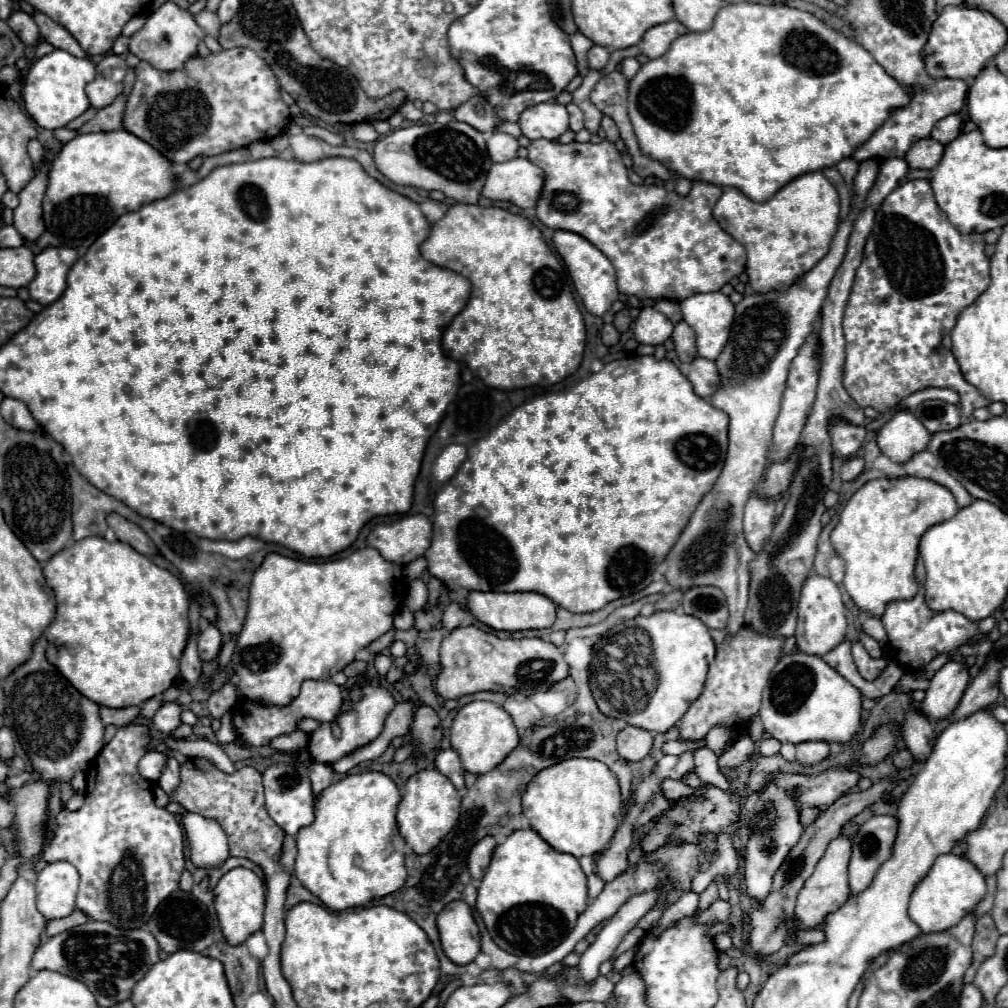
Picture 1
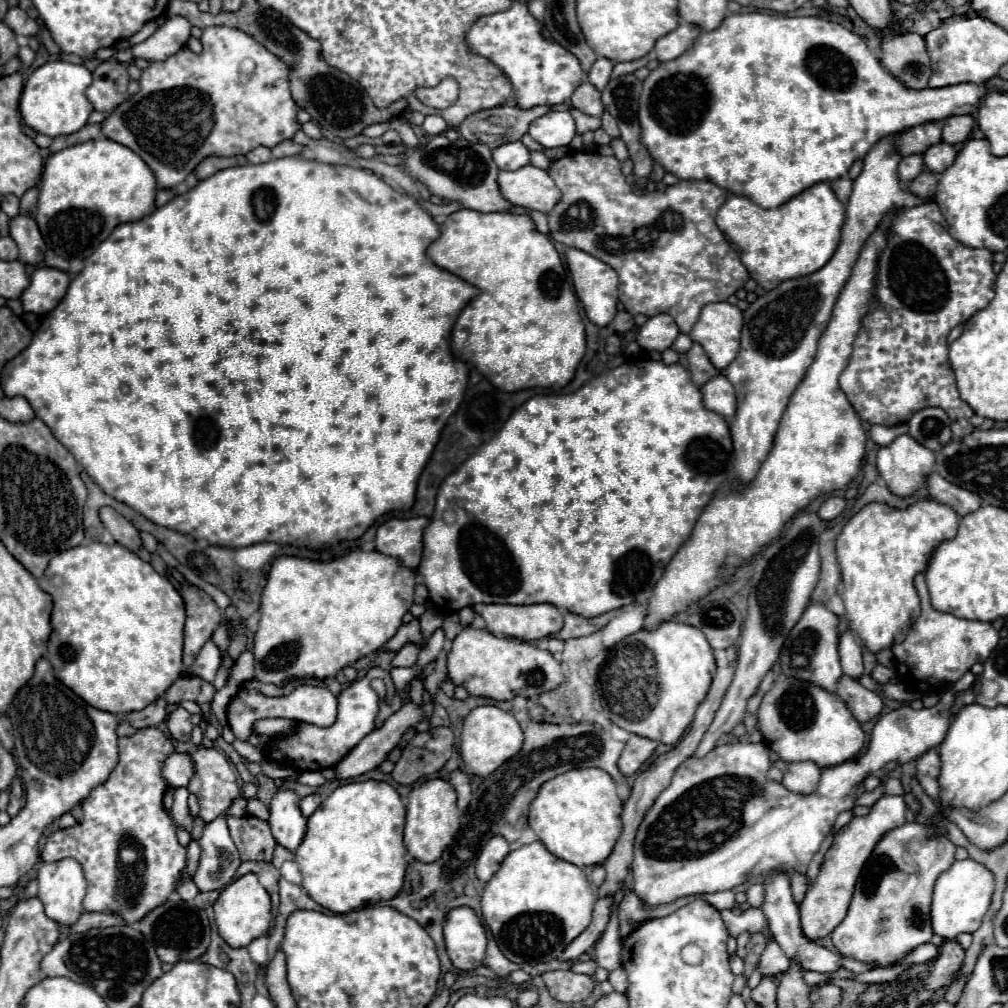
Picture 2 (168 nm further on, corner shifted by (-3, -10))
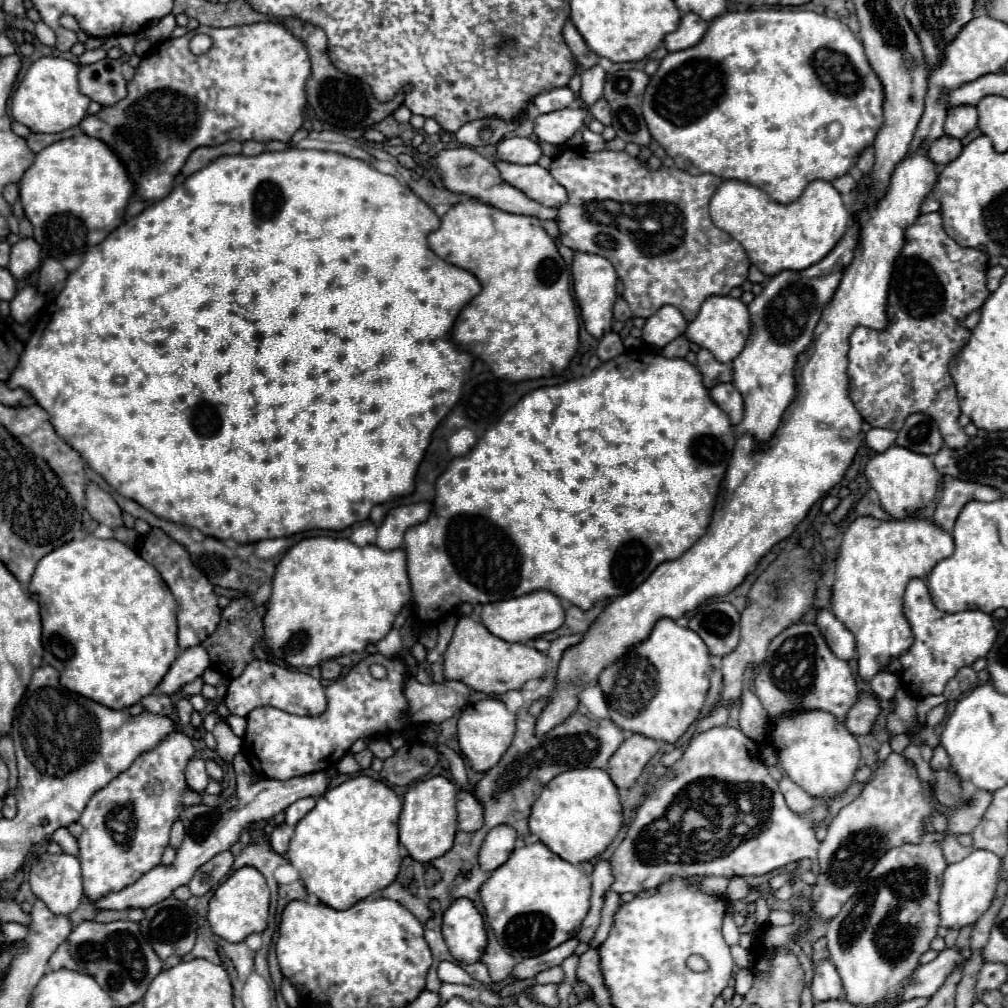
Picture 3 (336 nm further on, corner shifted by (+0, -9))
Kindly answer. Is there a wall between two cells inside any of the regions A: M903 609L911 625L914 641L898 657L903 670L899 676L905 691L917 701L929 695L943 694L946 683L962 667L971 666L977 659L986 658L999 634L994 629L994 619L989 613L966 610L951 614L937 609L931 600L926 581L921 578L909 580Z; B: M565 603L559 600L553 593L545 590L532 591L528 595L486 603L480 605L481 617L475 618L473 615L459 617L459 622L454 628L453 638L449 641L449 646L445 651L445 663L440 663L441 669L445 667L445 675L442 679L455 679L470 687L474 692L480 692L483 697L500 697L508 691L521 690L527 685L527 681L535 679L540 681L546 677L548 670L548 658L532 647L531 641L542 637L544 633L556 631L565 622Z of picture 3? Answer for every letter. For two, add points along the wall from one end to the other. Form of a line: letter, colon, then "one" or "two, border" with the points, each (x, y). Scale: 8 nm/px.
A: one
B: two, border (478, 618), (495, 636), (509, 642), (530, 643)

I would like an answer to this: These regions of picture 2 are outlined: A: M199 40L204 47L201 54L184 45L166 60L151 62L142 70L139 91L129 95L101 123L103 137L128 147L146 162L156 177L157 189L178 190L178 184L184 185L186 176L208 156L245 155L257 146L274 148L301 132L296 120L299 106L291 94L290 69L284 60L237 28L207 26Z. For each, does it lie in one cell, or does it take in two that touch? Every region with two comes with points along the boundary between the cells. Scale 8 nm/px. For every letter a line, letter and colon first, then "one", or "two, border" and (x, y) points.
A: one

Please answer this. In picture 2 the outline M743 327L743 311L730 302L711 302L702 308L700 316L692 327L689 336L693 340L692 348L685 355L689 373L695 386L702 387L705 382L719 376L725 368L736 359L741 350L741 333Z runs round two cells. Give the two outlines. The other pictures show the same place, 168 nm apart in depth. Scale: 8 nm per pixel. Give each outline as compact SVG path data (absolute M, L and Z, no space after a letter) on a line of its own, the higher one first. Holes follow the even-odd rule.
M727 301L711 302L702 308L689 336L693 343L700 344L704 348L713 366L724 372L741 350L742 327L743 311L737 305L734 306Z
M693 343L685 358L688 358L688 362L685 361L685 364L688 366L695 386L702 387L705 382L709 382L712 378L722 373L721 370L716 369L716 366L713 366L706 351L700 344Z

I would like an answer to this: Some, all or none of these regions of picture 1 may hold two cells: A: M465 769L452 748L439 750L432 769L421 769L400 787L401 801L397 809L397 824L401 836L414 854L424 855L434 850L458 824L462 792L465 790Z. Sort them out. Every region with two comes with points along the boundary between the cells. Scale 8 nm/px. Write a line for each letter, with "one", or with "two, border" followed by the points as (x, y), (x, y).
A: two, border (433, 767), (440, 771), (461, 792)

